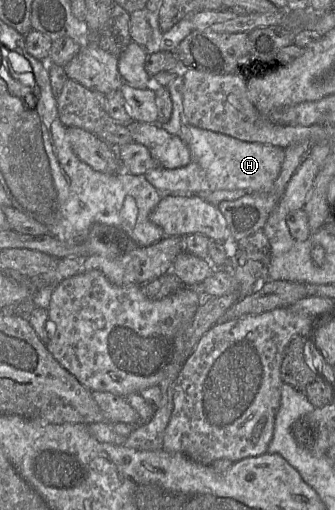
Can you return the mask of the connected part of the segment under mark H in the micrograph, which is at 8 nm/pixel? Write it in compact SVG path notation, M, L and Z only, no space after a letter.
M178 75L167 86L172 100L172 114L169 121L161 125L161 127L168 133L182 139L190 150L191 161L188 165L176 169L157 167L149 170L144 175L146 180L162 195L196 195L199 192L239 189L247 190L248 193L270 191L280 173L285 157L284 149L273 145L241 141L225 134L204 130L191 125L183 111L183 85L183 77Z

